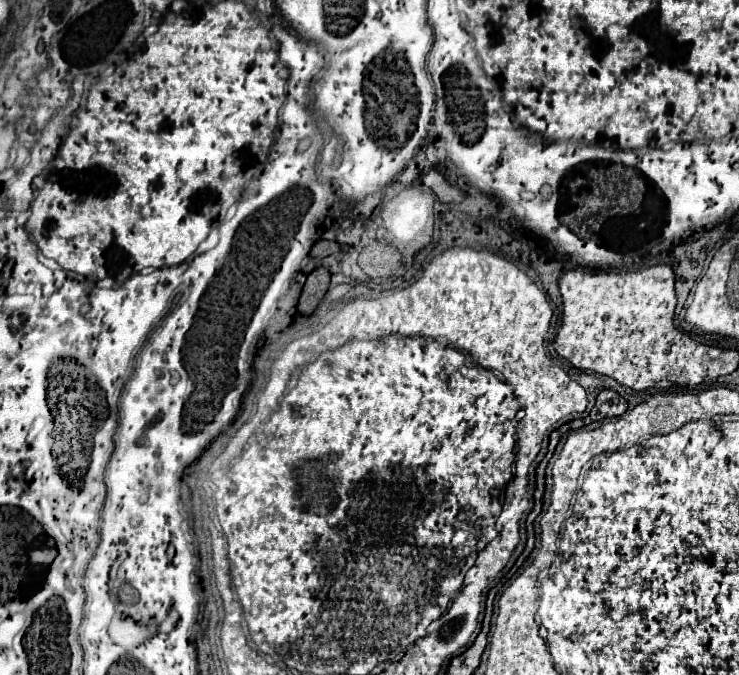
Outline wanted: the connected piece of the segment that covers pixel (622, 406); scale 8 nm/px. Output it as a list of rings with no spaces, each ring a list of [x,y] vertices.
[[[602,390],[596,398],[596,412],[600,418],[614,418],[614,416],[620,416],[624,414],[628,408],[626,400],[618,394],[618,392],[612,392],[612,390]]]

